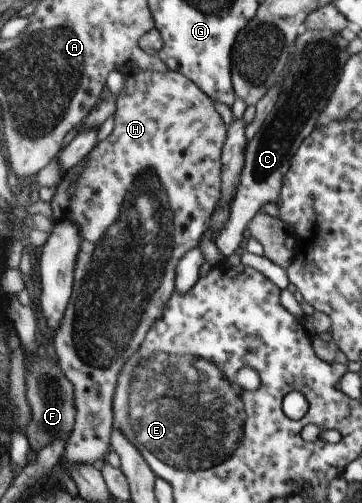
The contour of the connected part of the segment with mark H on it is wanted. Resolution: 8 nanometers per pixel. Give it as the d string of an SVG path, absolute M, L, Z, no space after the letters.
M141 70L123 76L124 84L120 93L116 95L116 111L112 115L114 119L113 130L104 141L97 143L97 145L95 144L87 154L88 158L85 161L85 168L77 178L75 193L63 213L65 218L69 218L78 227L81 238L78 256L76 257L72 273L70 299L63 312L62 320L54 331L53 338L53 347L57 352L61 371L64 371L69 383L72 383L72 388L75 392L76 422L68 435L64 453L61 457L62 463L58 464L61 471L66 475L68 475L66 471L79 462L93 466L99 463L99 461L104 460L108 447L111 444L111 431L114 426L113 399L117 379L119 379L129 359L133 358L138 352L150 328L153 327L157 319L162 317L162 312L166 308L168 299L172 297L175 291L175 271L177 265L189 250L197 248L197 243L199 243L203 231L209 225L209 219L211 219L211 213L213 213L213 209L217 205L217 199L220 199L219 167L222 167L222 163L219 163L219 151L223 151L223 139L226 137L225 127L221 123L221 117L213 109L213 103L205 97L204 92L192 80L171 70L162 72Z

